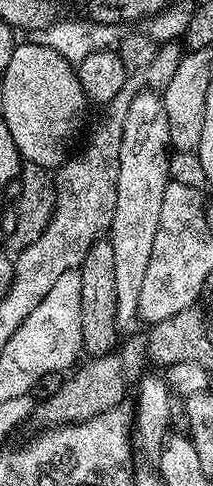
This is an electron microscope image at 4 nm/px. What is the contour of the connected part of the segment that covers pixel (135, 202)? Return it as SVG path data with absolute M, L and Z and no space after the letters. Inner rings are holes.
M153 89L138 90L123 121L123 141L119 141L119 181L115 197L115 217L107 238L115 253L115 321L125 333L138 330L139 293L147 281L151 248L155 245L155 229L159 229L159 213L163 213L163 193L170 183L171 148L167 133L167 109L161 95Z

